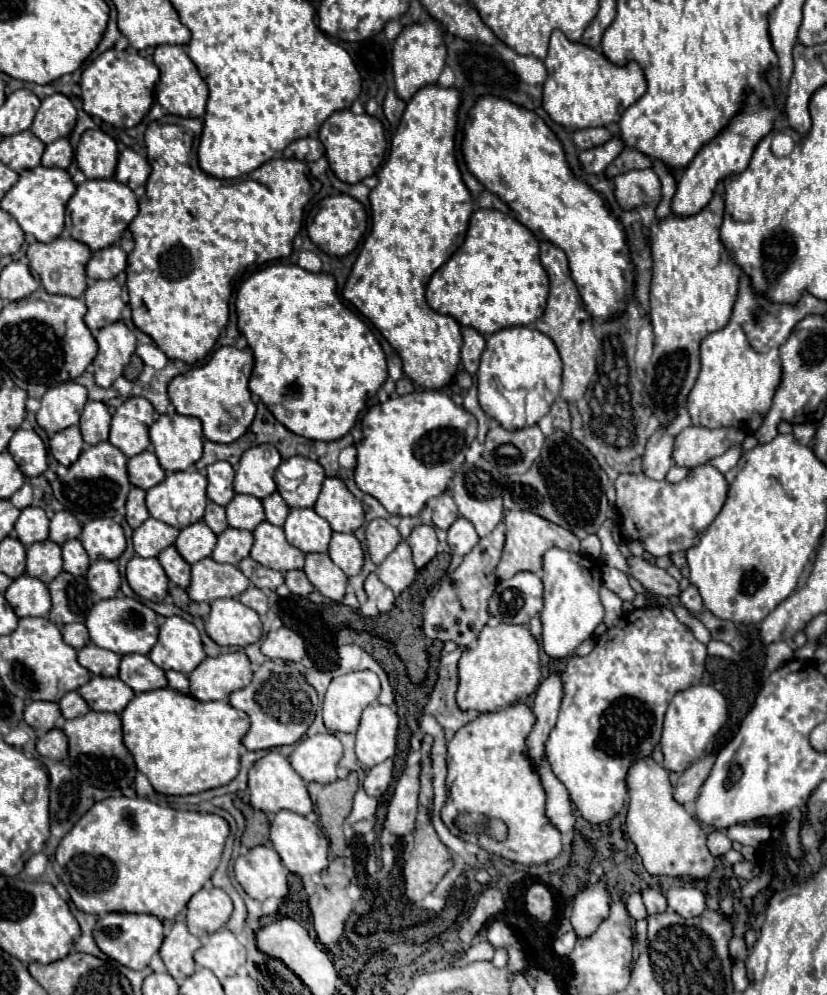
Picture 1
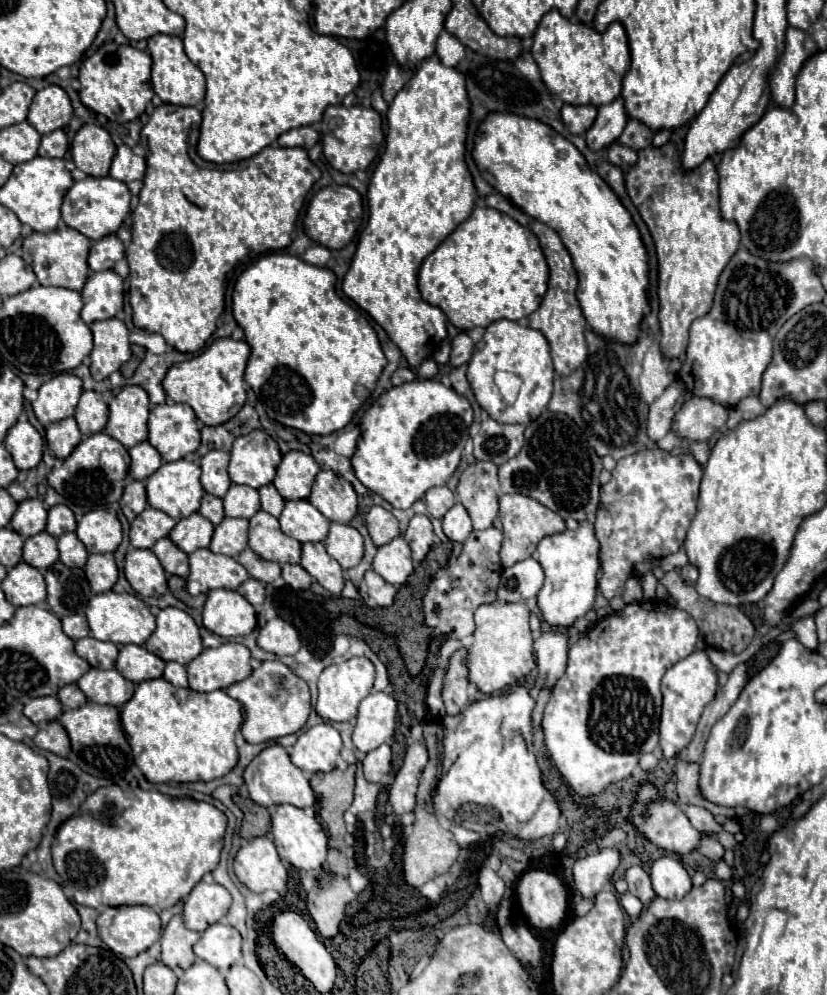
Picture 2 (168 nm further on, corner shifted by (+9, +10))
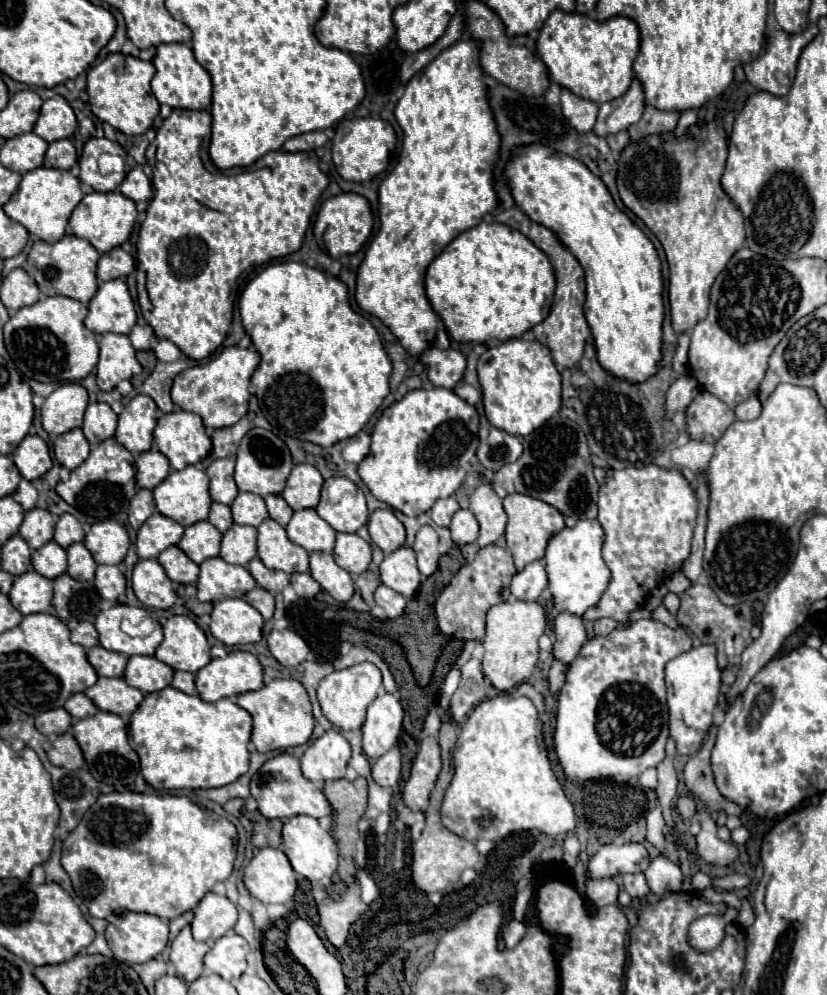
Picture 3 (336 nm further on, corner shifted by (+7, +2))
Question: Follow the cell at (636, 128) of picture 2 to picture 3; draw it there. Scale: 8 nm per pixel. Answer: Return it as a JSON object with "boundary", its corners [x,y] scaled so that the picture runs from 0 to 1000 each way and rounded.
{"boundary":[[[780,108],[775,122],[761,128],[761,138],[763,142],[775,142],[782,136],[809,134],[816,130],[819,120],[821,120],[821,114],[816,112],[797,112],[792,108]]]}

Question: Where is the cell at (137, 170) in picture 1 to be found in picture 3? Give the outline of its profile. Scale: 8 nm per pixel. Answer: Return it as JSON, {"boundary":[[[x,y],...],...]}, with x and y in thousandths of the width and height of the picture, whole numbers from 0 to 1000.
{"boundary":[[[163,166],[149,180],[149,184],[144,186],[144,192],[161,200],[161,202],[173,202],[173,200],[183,200],[185,188],[183,188],[183,180],[173,174],[170,166]]]}

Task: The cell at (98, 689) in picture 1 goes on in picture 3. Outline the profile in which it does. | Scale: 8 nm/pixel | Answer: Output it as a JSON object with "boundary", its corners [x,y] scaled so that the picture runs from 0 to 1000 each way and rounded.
{"boundary":[[[120,680],[112,690],[103,694],[103,698],[122,713],[154,723],[173,705],[173,696],[163,690],[156,690],[149,682]]]}

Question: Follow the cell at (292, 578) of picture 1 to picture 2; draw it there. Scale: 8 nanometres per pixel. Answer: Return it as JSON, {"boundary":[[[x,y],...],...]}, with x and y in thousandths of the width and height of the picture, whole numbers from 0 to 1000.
{"boundary":[[[345,566],[340,572],[342,572],[342,582],[347,584],[347,588],[352,588],[354,592],[374,592],[376,578],[364,568]]]}

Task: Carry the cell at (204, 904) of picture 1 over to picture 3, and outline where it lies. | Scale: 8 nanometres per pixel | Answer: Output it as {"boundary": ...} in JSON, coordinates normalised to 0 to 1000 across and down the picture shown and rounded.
{"boundary":[[[250,897],[233,918],[231,934],[236,946],[260,946],[287,928],[287,912],[262,897]]]}

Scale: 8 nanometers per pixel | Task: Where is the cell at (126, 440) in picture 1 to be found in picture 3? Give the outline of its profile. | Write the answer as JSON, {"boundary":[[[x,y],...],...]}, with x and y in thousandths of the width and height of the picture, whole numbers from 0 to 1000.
{"boundary":[[[163,397],[144,417],[139,441],[161,457],[183,451],[190,425],[190,407],[178,397]]]}

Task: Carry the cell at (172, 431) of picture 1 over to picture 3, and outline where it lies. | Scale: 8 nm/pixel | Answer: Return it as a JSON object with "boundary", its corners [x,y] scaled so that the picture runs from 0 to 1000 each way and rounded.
{"boundary":[[[209,413],[200,415],[187,429],[185,443],[204,461],[209,471],[224,471],[250,459],[255,441],[238,415]]]}

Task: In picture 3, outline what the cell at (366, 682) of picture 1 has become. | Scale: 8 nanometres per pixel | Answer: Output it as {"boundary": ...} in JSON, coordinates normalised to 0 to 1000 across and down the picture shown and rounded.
{"boundary":[[[434,666],[412,674],[403,674],[395,678],[383,690],[383,703],[391,713],[391,719],[410,733],[434,733],[441,725],[441,715],[446,707],[456,701],[461,692],[461,674],[451,666]]]}

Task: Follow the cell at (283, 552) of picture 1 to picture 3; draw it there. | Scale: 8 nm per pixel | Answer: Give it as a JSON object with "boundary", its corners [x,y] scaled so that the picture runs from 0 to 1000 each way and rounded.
{"boundary":[[[320,522],[311,530],[311,558],[325,572],[337,572],[345,576],[369,576],[374,572],[374,556],[352,546],[345,530],[330,522]]]}

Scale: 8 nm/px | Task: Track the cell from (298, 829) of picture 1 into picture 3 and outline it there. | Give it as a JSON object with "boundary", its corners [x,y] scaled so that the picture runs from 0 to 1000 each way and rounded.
{"boundary":[[[401,812],[400,819],[391,819],[386,823],[378,823],[371,819],[357,819],[342,827],[342,857],[347,859],[354,875],[371,881],[376,887],[381,887],[391,881],[400,881],[407,873],[410,857],[407,857],[407,849],[403,845],[404,841],[398,839],[398,836],[401,838],[401,834]]]}

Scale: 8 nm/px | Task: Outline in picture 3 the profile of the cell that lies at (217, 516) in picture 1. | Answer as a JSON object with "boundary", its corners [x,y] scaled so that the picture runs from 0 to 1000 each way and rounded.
{"boundary":[[[258,506],[255,508],[255,514],[253,514],[253,520],[250,524],[255,528],[260,528],[267,536],[272,536],[279,528],[282,528],[282,520],[279,520],[279,512],[274,508],[267,508],[267,506]]]}

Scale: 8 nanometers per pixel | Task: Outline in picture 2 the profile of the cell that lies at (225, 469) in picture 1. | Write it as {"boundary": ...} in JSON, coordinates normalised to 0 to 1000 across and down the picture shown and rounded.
{"boundary":[[[253,453],[245,461],[243,461],[243,487],[250,495],[260,497],[260,499],[270,499],[274,495],[274,491],[279,489],[279,481],[274,475],[274,467],[277,467],[277,455],[274,453]]]}

